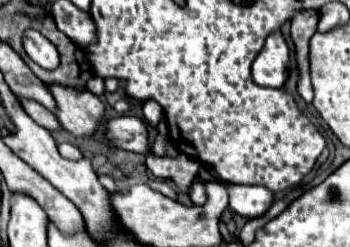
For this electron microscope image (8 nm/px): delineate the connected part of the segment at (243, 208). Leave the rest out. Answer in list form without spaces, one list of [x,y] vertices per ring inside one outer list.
[[[225,183],[225,189],[229,193],[229,207],[249,219],[263,215],[273,201],[273,193],[261,185]]]

